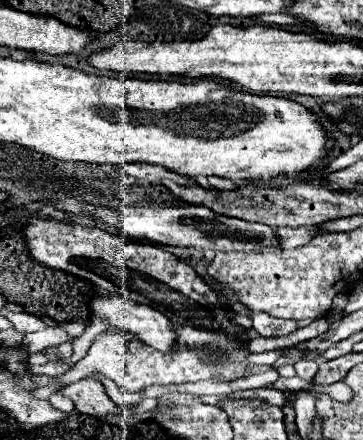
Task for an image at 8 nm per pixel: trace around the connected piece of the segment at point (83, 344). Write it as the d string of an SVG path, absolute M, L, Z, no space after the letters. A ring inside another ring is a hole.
M96 293L93 299L91 298L91 320L87 324L89 324L87 334L81 334L81 338L77 338L73 342L73 356L71 358L61 362L49 361L44 365L30 364L29 371L32 374L44 374L51 377L64 374L71 369L72 365L77 364L85 356L85 352L87 352L89 344L95 340L95 336L105 332L105 330L121 330L121 332L135 334L141 342L157 348L161 352L169 352L175 346L175 332L171 330L171 322L167 320L167 316L163 316L159 310L155 310L155 308L151 308L147 304L139 304L139 302L135 302L135 300L127 298L127 296Z

